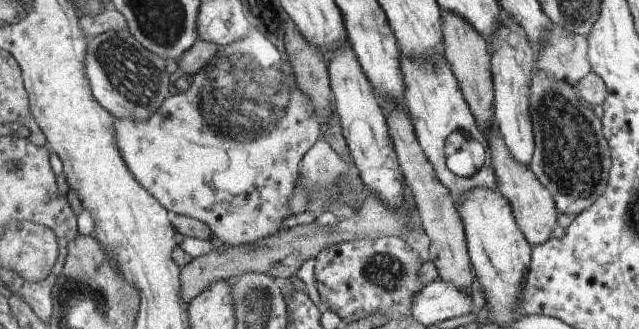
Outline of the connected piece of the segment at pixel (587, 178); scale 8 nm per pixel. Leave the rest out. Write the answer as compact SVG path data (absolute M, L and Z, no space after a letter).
M536 72L532 76L530 95L531 124L534 126L535 149L527 166L532 170L543 186L555 200L558 213L578 215L599 199L606 189L607 177L610 175L610 149L603 127L600 127L598 117L586 109L572 93L572 89L563 81L549 78L544 72Z

